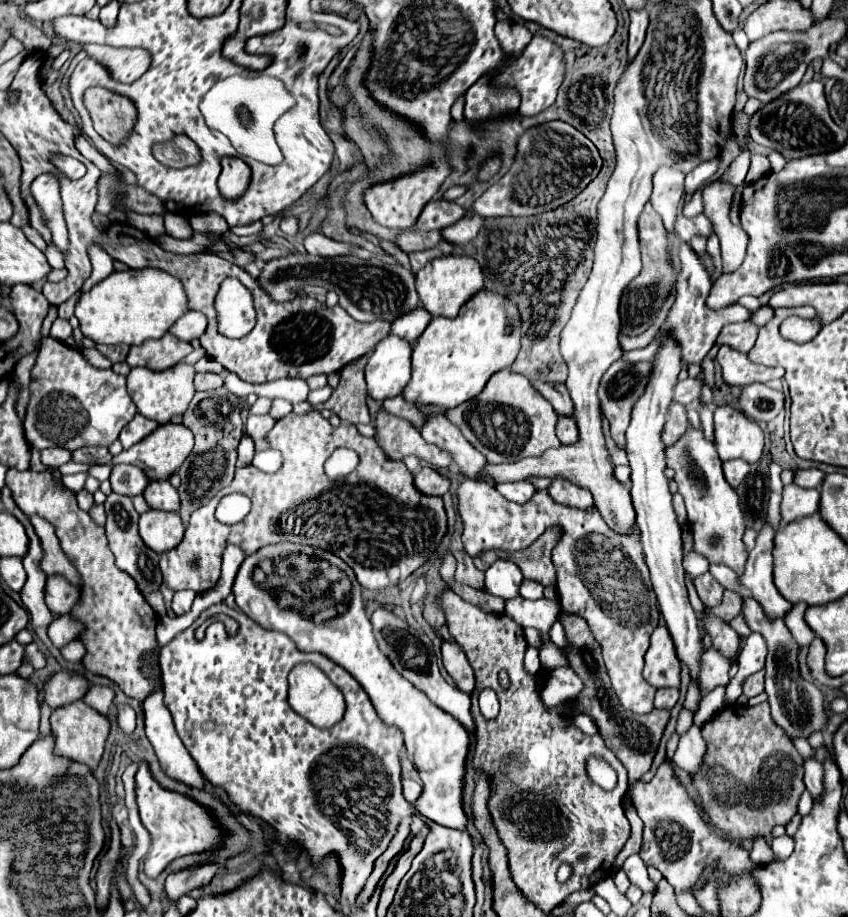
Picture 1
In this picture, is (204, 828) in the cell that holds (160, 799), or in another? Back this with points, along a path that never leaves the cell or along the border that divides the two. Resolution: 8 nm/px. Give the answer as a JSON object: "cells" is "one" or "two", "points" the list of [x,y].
{"cells":"one","points":[[187,807]]}

